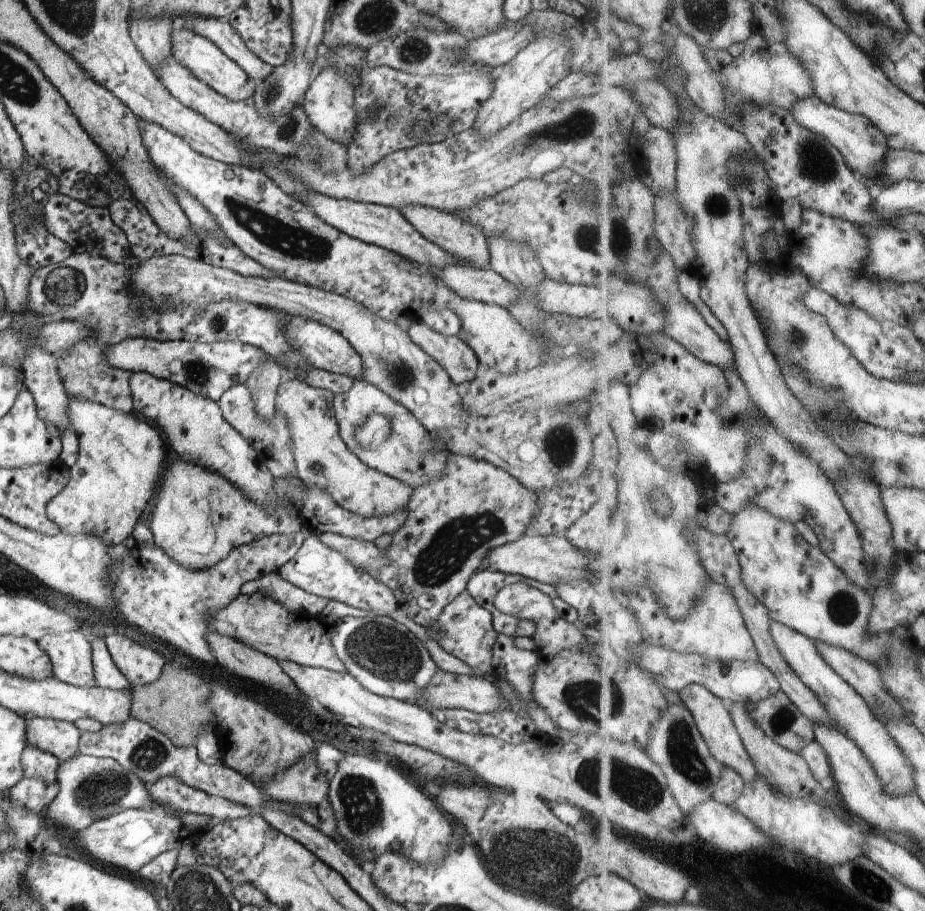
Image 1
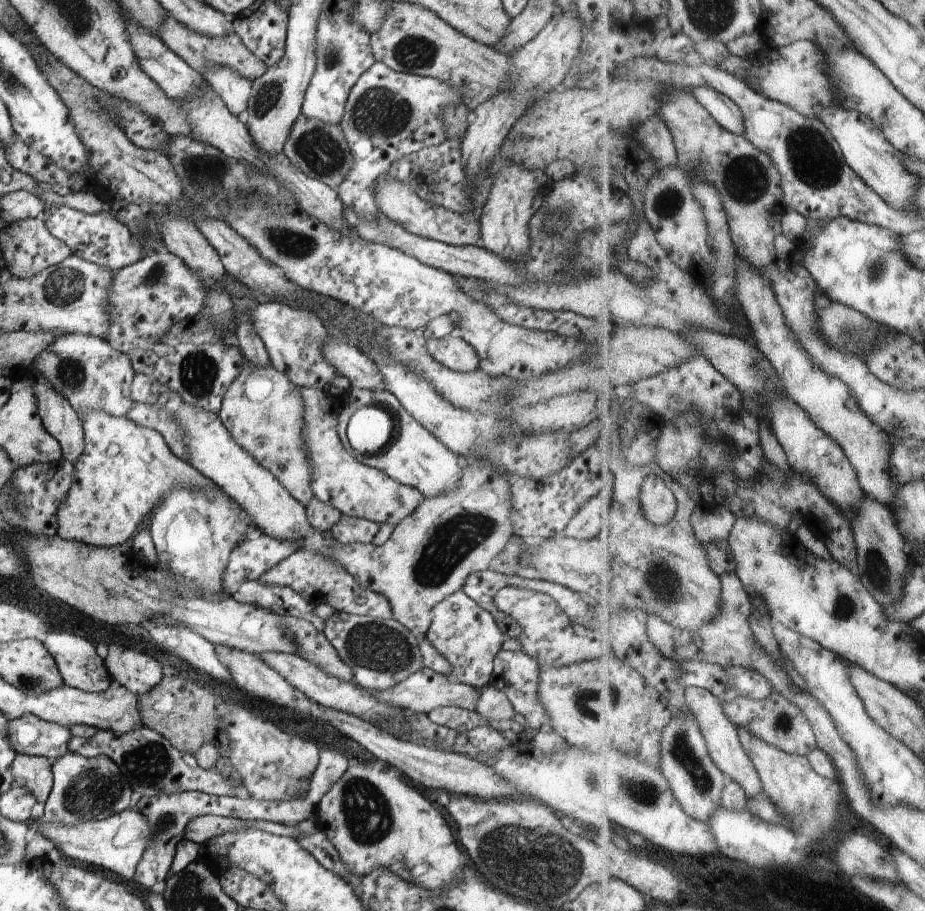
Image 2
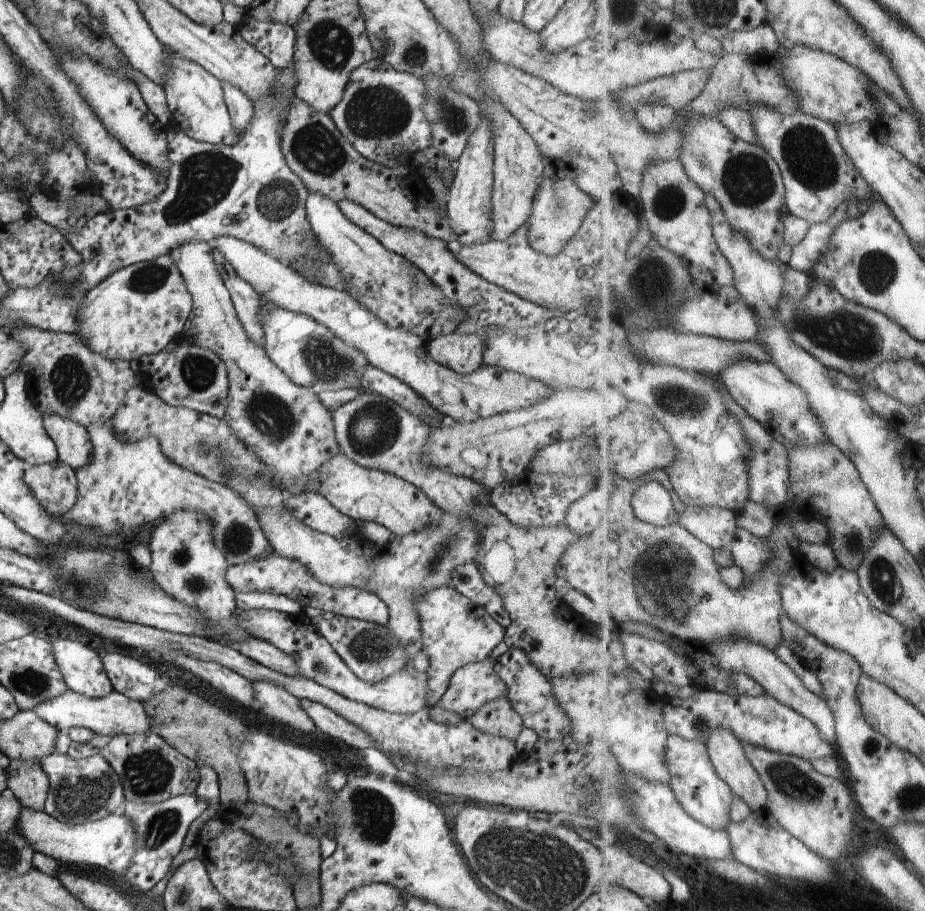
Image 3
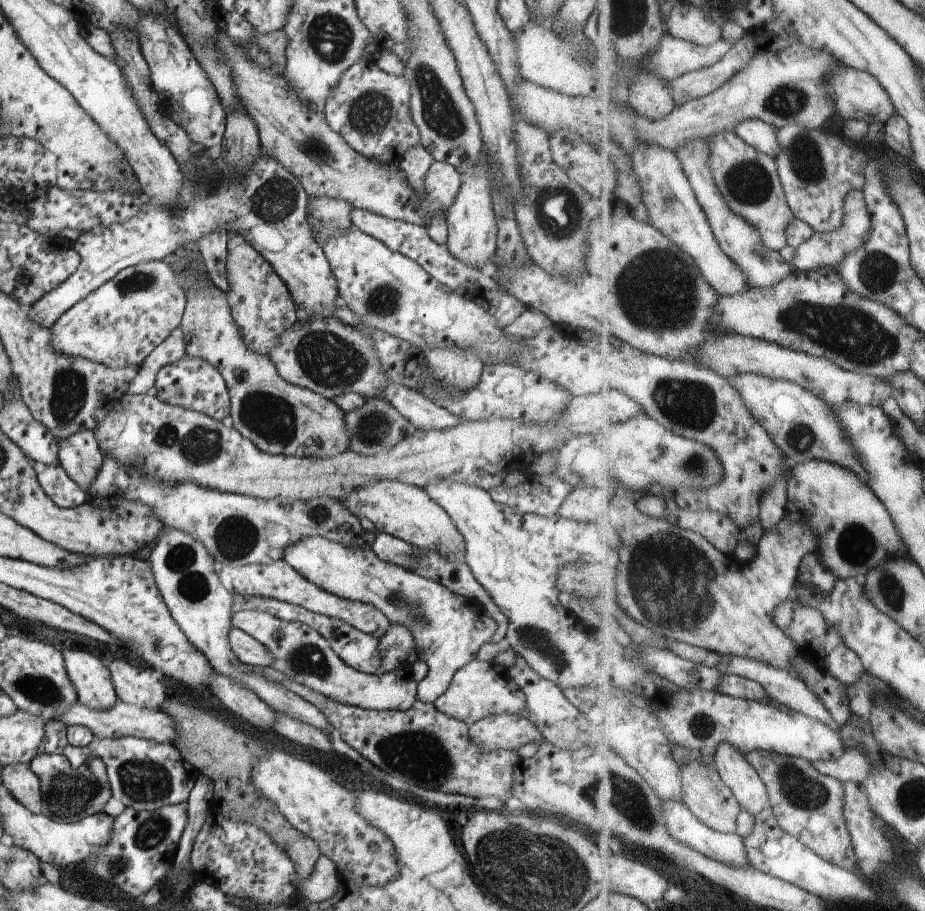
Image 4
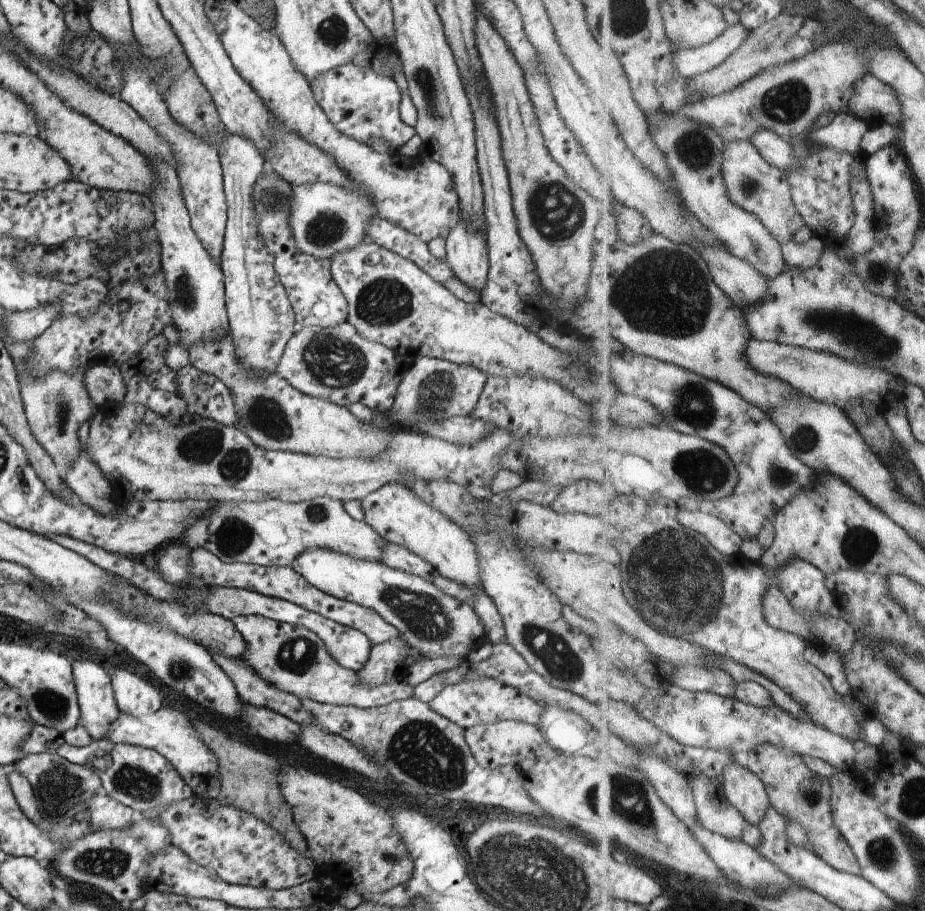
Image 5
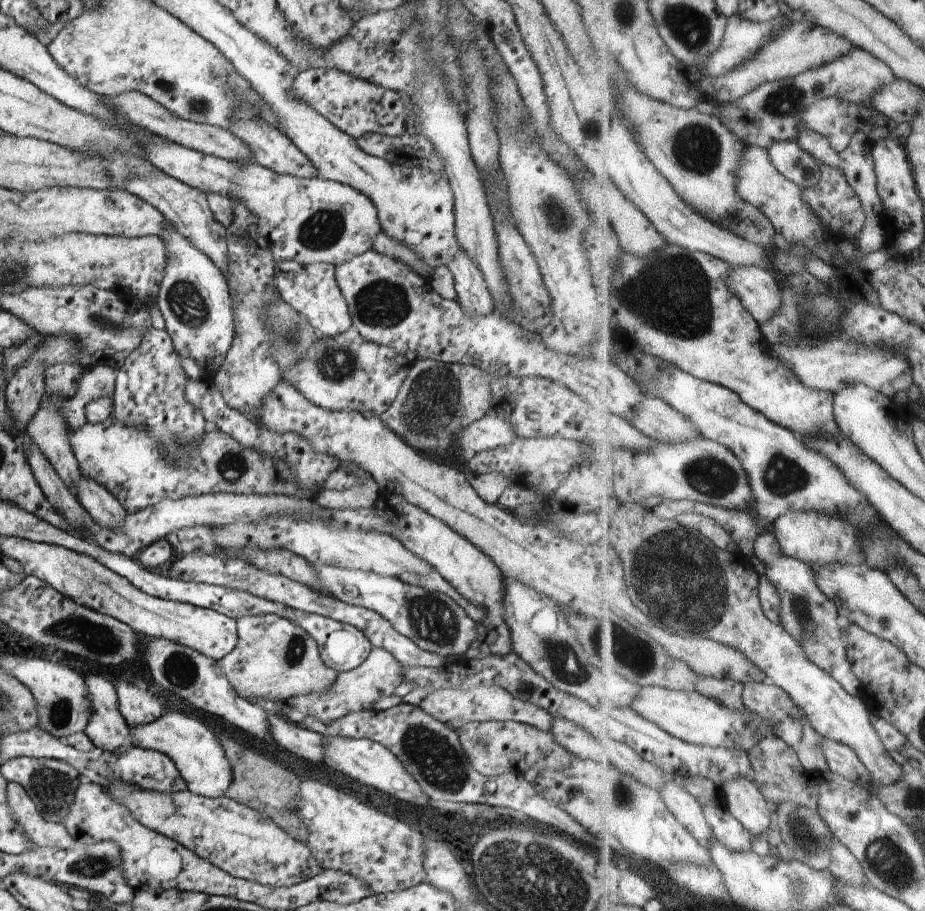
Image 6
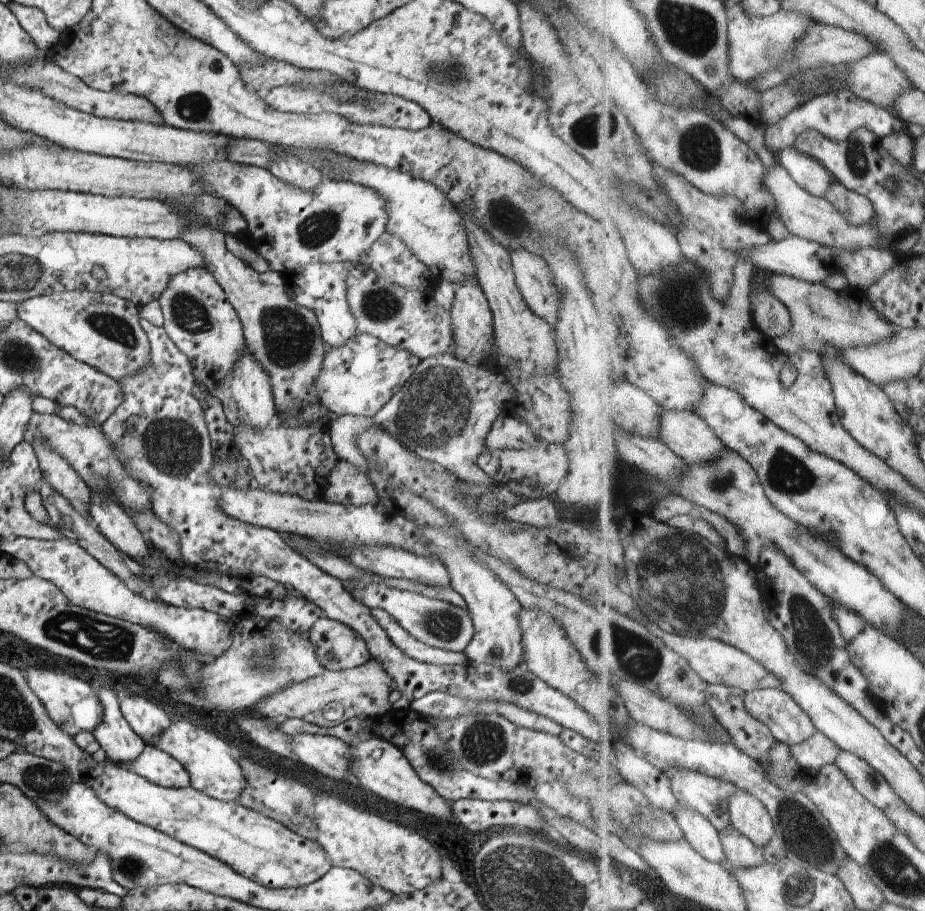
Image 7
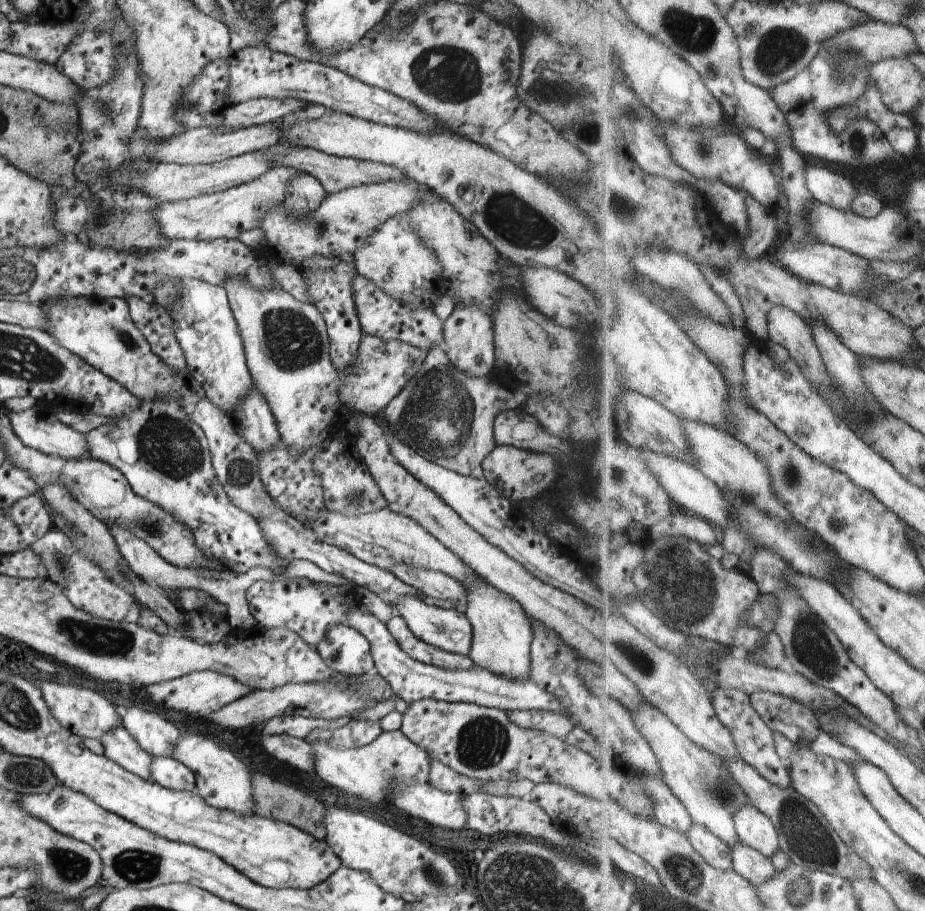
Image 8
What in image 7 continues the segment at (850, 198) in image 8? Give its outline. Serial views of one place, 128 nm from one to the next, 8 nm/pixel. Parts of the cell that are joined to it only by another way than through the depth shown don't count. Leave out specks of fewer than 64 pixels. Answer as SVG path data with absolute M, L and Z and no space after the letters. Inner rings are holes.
M791 146L779 152L777 159L787 168L791 177L809 193L824 197L829 193L836 178L825 165L809 154Z

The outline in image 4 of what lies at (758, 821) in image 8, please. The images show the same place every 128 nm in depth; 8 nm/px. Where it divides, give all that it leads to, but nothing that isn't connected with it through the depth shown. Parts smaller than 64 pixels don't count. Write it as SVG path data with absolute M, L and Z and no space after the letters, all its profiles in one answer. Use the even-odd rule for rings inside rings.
M730 743L721 744L716 750L714 764L744 810L758 816L772 807L768 785L745 754L735 746Z

